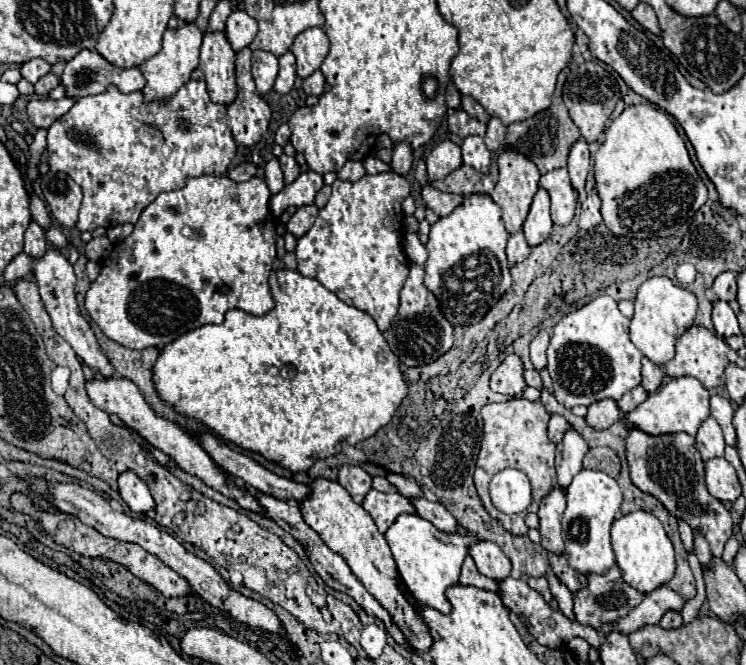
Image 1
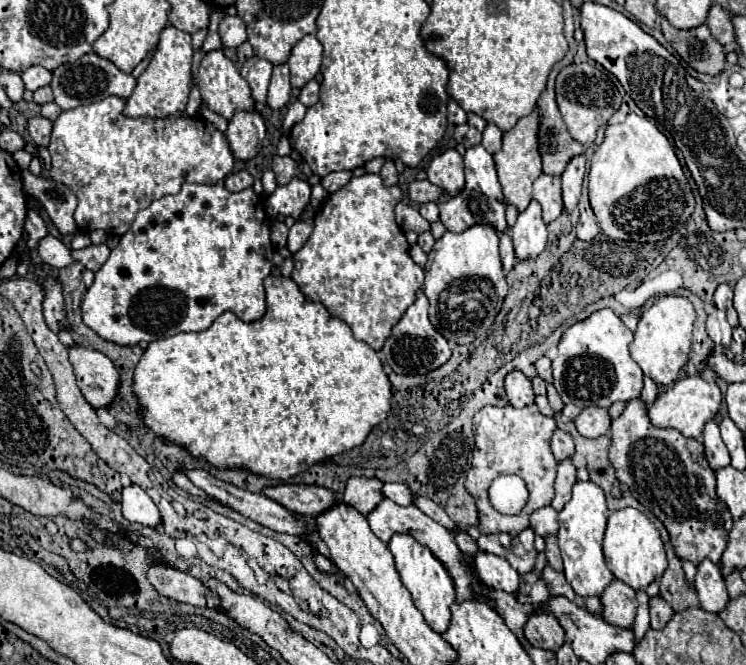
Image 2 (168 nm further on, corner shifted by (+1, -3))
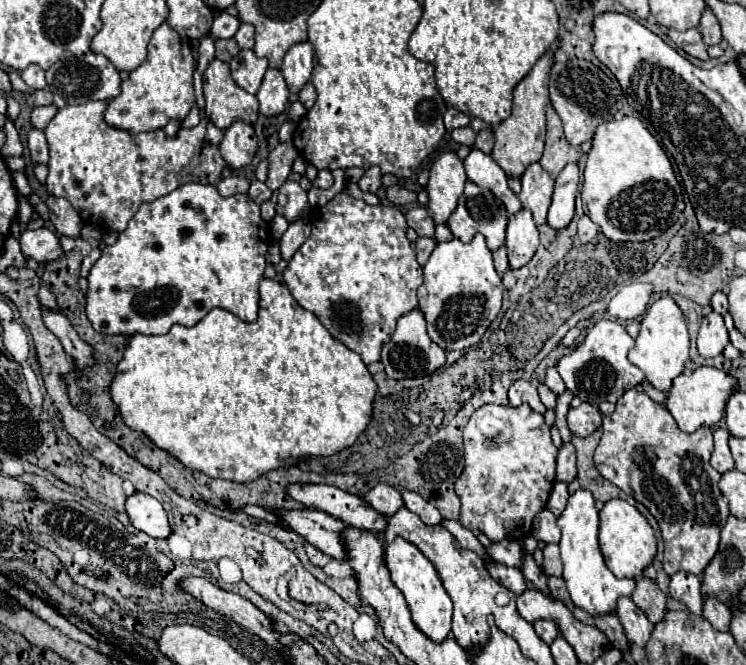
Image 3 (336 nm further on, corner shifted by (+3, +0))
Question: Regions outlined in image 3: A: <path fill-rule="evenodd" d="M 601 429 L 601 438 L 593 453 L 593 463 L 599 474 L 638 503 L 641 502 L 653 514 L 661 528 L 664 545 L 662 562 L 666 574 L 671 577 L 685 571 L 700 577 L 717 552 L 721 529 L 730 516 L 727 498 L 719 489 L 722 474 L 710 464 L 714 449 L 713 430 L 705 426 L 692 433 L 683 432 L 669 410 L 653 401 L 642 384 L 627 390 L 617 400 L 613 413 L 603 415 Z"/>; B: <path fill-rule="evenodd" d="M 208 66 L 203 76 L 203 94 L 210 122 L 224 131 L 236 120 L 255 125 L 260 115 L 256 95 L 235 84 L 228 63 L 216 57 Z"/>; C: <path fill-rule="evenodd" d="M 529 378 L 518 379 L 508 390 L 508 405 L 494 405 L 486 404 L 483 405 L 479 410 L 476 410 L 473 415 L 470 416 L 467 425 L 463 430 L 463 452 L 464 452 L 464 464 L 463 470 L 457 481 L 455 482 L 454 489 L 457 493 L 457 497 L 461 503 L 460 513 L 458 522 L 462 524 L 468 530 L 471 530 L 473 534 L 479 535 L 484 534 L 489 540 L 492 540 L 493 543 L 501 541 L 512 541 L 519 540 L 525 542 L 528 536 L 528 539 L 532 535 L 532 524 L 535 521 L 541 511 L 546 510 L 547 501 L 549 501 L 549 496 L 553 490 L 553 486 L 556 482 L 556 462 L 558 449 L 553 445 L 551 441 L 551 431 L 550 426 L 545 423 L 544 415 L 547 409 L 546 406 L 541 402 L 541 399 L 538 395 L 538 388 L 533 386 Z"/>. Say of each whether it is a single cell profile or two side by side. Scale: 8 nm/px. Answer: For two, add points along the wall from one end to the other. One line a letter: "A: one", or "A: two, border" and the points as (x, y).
A: one
B: one
C: two, border (508, 405), (518, 406), (527, 404), (543, 415)

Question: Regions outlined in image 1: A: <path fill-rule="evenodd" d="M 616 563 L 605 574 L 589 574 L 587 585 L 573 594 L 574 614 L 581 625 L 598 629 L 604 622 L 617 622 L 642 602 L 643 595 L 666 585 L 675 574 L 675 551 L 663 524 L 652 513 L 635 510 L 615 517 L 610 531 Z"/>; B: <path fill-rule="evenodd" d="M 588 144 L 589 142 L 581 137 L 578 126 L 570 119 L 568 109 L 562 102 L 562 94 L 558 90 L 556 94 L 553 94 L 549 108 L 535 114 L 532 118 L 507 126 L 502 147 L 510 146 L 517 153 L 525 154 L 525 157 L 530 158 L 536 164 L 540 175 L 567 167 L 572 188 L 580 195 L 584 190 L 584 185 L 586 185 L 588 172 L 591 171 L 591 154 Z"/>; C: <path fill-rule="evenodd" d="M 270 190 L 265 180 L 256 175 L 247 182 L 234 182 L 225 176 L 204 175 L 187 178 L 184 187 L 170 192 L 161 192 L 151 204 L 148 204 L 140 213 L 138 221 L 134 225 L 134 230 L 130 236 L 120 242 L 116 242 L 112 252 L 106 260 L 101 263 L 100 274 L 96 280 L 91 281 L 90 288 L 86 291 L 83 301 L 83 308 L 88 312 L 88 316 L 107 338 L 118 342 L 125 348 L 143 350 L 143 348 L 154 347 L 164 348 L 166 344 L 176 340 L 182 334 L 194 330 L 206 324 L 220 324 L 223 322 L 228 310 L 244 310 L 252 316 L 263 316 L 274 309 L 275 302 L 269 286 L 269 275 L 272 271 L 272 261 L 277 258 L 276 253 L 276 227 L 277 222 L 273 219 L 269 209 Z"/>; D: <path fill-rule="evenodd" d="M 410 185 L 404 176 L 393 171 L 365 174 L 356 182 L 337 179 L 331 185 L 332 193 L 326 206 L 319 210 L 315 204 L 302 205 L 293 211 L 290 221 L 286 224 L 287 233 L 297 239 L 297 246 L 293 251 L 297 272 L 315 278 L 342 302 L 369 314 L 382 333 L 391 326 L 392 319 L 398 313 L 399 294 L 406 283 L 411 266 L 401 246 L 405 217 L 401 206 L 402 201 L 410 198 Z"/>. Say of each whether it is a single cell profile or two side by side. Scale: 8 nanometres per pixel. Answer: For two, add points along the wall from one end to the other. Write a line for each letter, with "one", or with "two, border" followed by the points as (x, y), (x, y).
A: two, border (615, 564), (620, 570), (621, 577), (643, 594)
B: two, border (581, 137), (569, 148), (566, 159), (567, 166)
C: one
D: two, border (319, 210), (311, 226), (297, 239)

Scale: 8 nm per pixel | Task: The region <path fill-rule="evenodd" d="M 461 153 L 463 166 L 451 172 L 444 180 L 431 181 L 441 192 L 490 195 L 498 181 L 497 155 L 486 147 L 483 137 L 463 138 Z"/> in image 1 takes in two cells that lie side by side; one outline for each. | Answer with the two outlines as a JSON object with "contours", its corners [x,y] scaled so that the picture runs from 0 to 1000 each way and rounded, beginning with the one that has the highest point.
{"contours":[[[[627,205],[621,208],[621,212],[618,220],[621,248],[631,250],[646,262],[655,262],[662,232],[651,221],[647,206]]],[[[666,233],[660,236],[660,248],[655,262],[646,262],[631,250],[617,250],[605,259],[595,271],[578,272],[578,280],[591,289],[619,292],[623,296],[629,292],[657,293],[662,278],[668,272]]]]}

